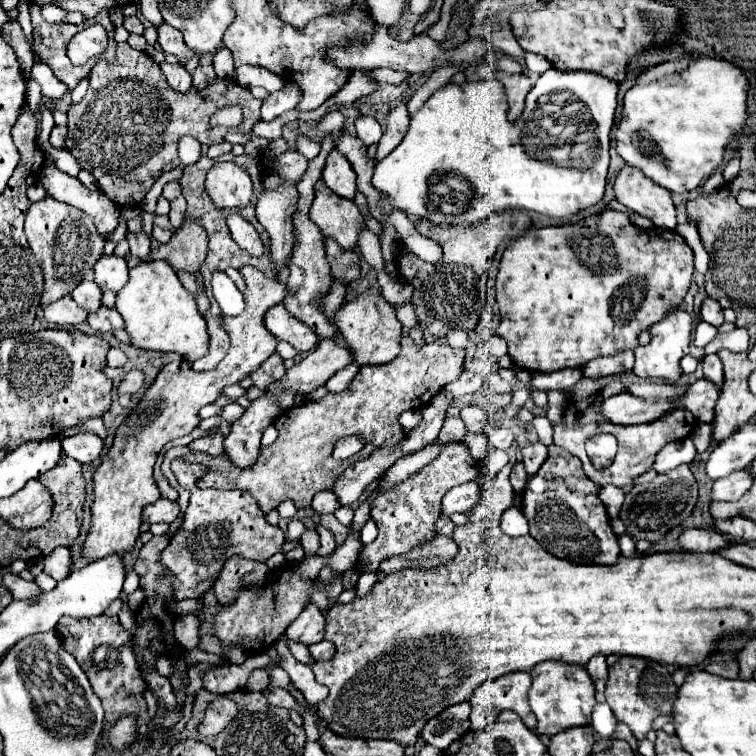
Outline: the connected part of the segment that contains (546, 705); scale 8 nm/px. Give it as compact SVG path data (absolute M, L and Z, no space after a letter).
M542 662L538 668L530 670L532 688L530 688L530 708L538 718L536 734L554 736L574 726L590 726L590 712L596 704L594 698L594 680L590 678L584 666Z

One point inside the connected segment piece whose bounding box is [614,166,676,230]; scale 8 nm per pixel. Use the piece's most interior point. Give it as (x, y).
(633, 188)

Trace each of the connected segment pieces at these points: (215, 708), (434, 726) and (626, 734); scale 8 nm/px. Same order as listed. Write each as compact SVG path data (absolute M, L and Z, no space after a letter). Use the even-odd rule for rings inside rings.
M218 696L206 710L206 716L200 724L200 734L206 738L216 736L236 718L236 714L238 714L236 702L224 698L224 696Z
M468 702L454 704L454 706L446 708L442 714L428 720L428 724L420 732L420 736L424 738L426 744L440 748L440 750L446 750L454 740L462 738L462 734L466 730L470 730L468 714L470 714Z
M618 724L618 726L616 726L616 730L614 730L614 738L626 740L626 742L632 746L634 754L638 754L638 740L636 740L634 734L630 732L630 728L626 728L626 724Z

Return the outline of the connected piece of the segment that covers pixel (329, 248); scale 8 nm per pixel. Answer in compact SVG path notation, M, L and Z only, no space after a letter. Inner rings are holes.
M332 238L324 240L326 244L326 258L332 270L332 276L344 282L354 282L360 276L360 260L356 252L346 252L342 248L338 248L338 244Z

